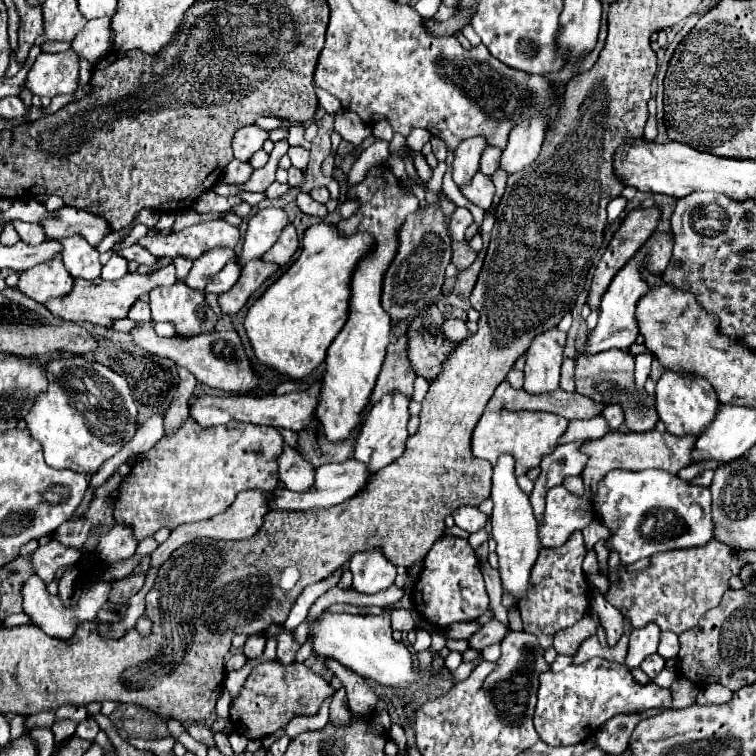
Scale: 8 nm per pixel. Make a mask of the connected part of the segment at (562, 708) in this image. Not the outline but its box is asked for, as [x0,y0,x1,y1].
[534,658,672,746]

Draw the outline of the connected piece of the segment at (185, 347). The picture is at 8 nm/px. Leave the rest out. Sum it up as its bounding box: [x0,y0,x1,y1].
[130,320,258,394]

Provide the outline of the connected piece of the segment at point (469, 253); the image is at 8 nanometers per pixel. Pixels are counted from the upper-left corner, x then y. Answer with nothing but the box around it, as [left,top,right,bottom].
[452,242,476,268]

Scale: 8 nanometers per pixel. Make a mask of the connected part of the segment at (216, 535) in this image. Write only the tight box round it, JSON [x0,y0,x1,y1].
[150,490,266,568]

